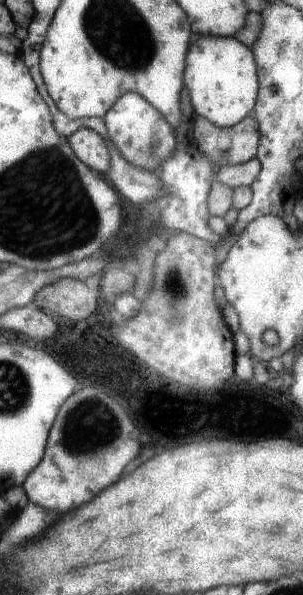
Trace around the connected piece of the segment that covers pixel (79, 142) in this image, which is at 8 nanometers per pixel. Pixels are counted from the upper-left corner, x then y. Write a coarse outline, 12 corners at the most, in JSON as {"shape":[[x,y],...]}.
{"shape":[[79,128],[68,140],[74,152],[100,174],[112,157],[106,138]]}

